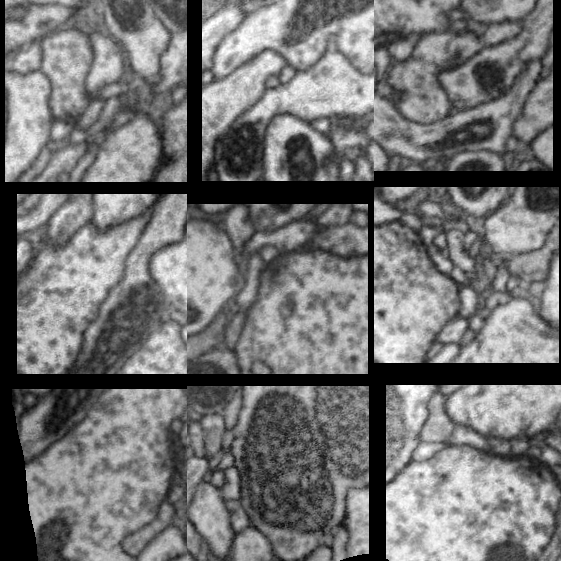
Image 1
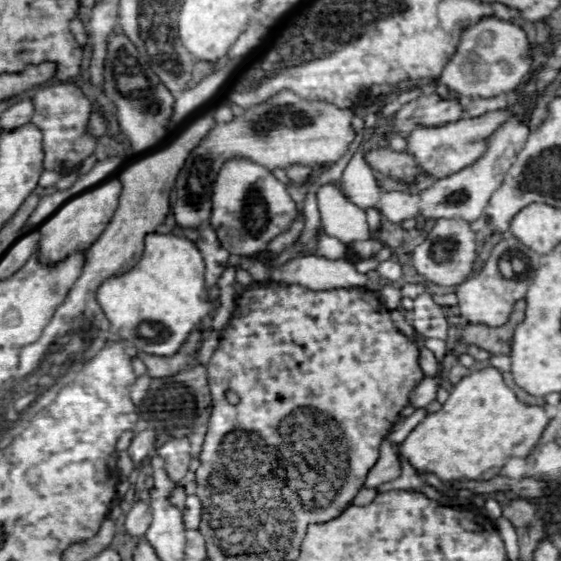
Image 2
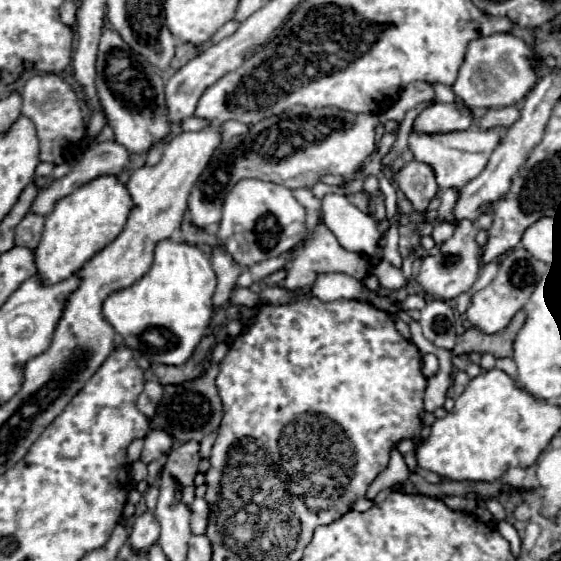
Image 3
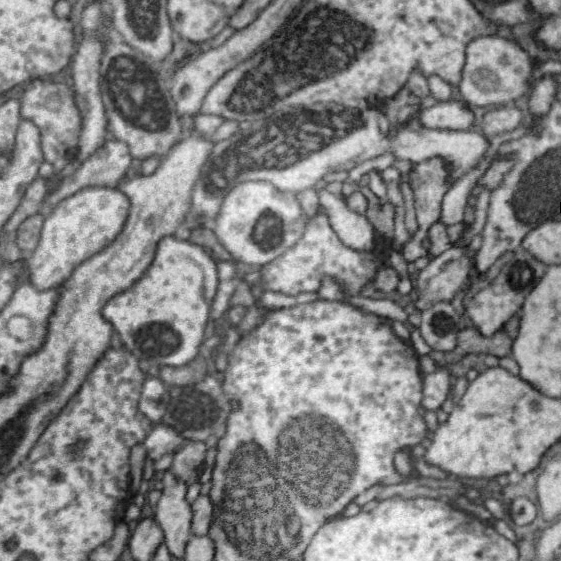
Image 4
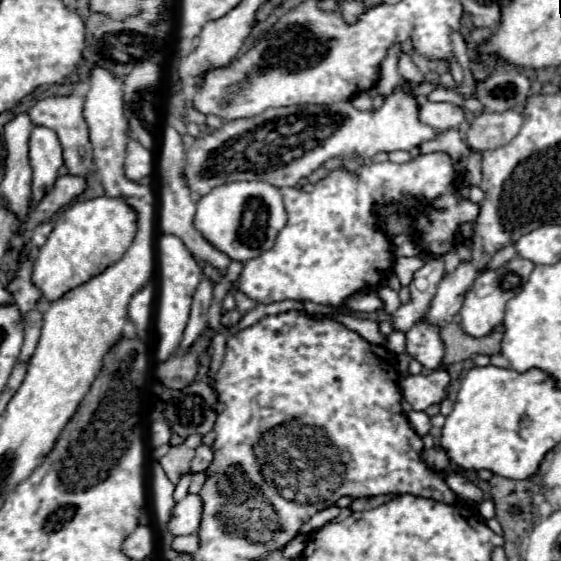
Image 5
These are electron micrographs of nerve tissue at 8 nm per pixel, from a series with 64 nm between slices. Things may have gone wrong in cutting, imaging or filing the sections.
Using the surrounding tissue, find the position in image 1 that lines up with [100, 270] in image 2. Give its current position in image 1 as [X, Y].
[151, 246]

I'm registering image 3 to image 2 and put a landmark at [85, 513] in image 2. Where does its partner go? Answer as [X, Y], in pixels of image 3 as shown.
[94, 522]

